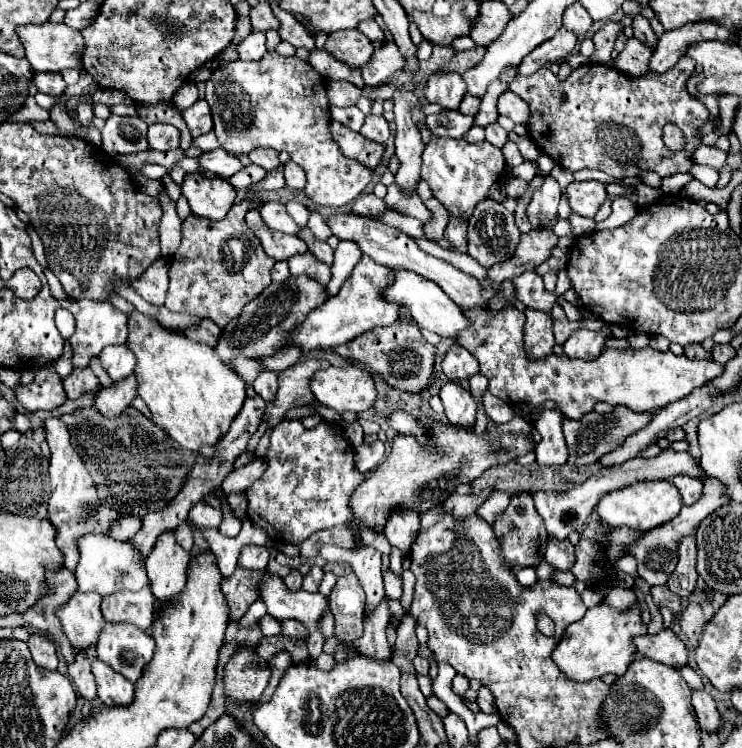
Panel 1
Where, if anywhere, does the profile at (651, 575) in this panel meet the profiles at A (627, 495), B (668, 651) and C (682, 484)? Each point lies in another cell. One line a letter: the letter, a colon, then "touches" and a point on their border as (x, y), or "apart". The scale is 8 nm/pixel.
A: touches (664, 523)
B: apart
C: touches (699, 497)

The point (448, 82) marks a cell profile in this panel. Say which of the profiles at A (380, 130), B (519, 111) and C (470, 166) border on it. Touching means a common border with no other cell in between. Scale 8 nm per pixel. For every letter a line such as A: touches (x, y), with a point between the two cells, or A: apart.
A: apart
B: apart
C: apart

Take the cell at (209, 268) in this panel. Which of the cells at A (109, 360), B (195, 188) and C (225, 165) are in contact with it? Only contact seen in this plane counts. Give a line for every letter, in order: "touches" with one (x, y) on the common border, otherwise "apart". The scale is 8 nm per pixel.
A: apart
B: touches (211, 219)
C: apart

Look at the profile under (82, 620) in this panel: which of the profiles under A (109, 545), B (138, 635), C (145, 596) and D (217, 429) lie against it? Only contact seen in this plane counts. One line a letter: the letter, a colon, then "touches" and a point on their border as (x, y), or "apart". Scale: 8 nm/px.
A: touches (90, 592)
B: touches (99, 634)
C: touches (101, 610)
D: apart

